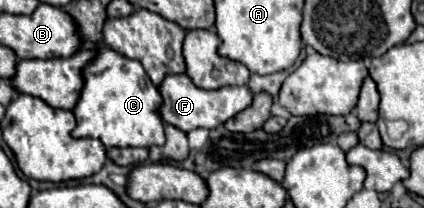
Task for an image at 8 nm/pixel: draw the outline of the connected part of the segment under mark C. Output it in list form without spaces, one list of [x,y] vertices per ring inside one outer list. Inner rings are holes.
[[[96,44],[96,56],[86,66],[88,76],[84,76],[84,86],[72,114],[76,118],[76,128],[72,138],[98,138],[106,148],[126,148],[126,146],[162,146],[164,144],[164,122],[158,116],[158,106],[162,102],[158,88],[148,80],[142,64],[120,56],[108,44]]]

